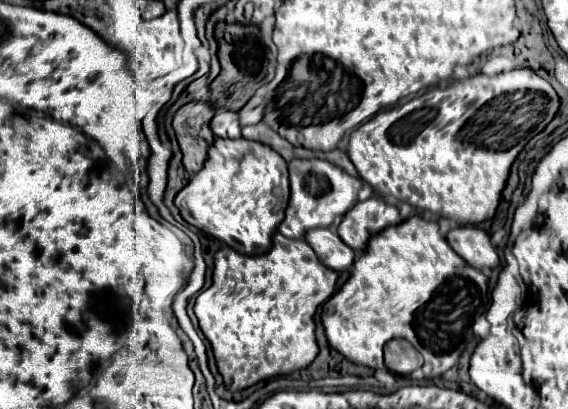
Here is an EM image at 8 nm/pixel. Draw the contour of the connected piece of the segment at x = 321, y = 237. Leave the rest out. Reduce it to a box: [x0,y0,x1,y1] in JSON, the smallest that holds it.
[304,229,356,271]

